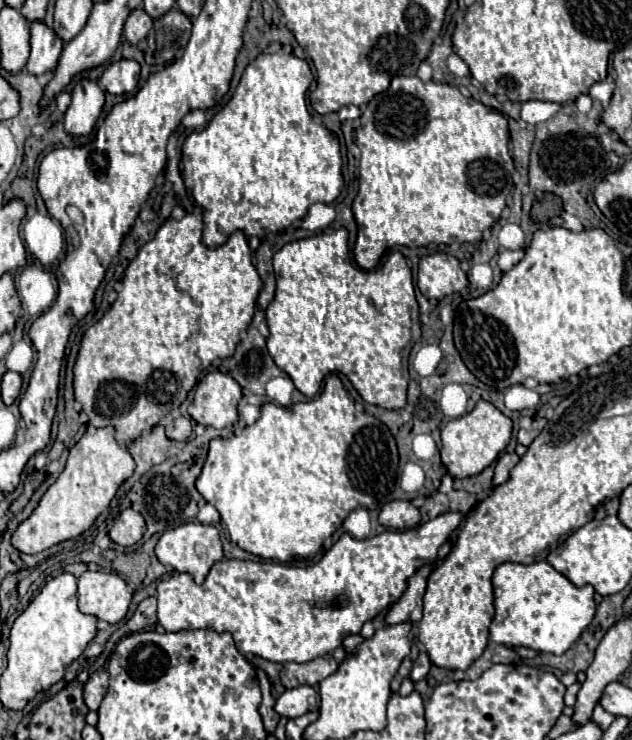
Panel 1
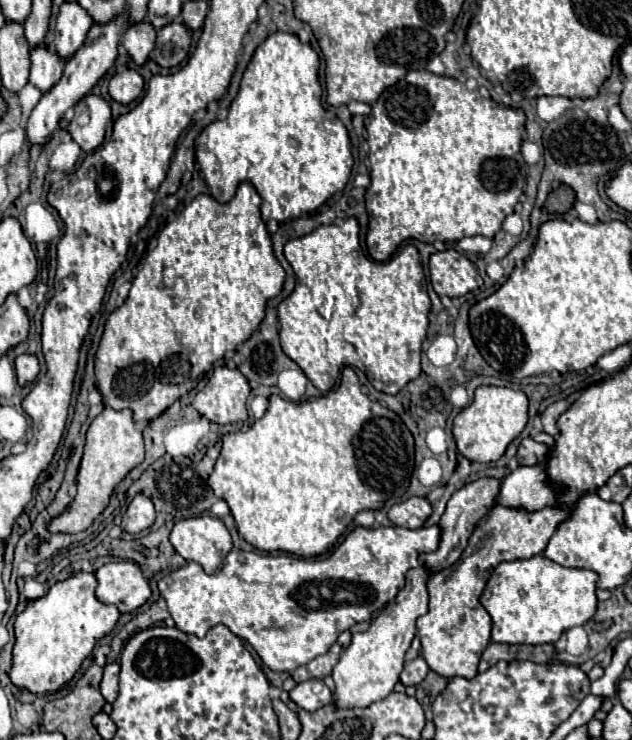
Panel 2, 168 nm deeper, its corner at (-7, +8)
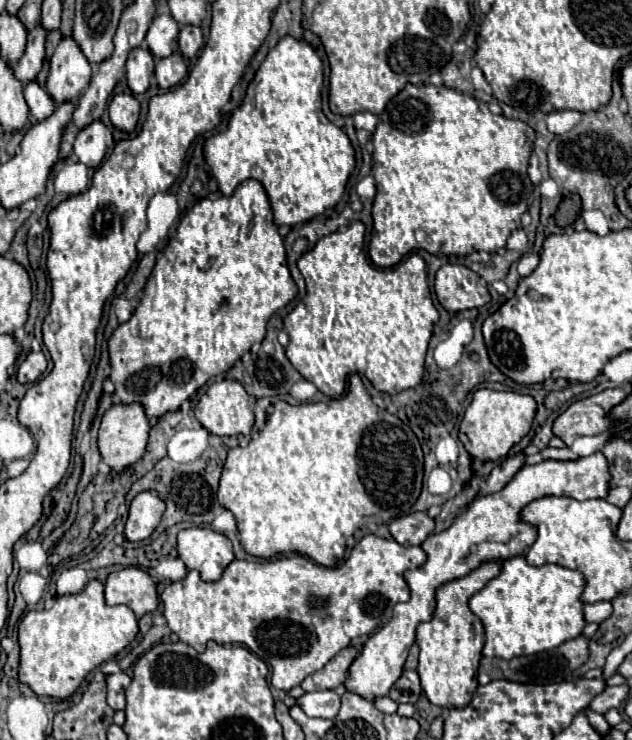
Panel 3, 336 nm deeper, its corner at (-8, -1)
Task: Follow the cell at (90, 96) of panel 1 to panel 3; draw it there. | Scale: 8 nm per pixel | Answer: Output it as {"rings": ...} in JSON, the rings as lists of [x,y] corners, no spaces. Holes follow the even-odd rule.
{"rings":[[[92,121],[82,127],[74,141],[74,153],[80,163],[88,165],[90,169],[96,169],[108,151],[110,135],[110,129],[102,121]]]}

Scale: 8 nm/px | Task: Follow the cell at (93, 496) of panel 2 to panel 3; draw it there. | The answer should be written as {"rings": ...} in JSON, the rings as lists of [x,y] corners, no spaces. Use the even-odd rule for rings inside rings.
{"rings":[[[132,403],[132,405],[112,405],[104,417],[102,417],[102,425],[100,425],[100,433],[98,433],[98,449],[100,449],[100,457],[102,463],[108,465],[110,469],[110,477],[116,477],[118,473],[126,471],[128,467],[132,467],[136,461],[142,459],[142,455],[146,453],[146,441],[148,441],[148,417],[144,415],[144,409],[140,407],[140,403]]]}

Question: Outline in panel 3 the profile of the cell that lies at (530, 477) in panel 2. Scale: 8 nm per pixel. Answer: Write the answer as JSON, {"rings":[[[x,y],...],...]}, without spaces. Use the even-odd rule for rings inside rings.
{"rings":[[[596,451],[576,461],[548,459],[538,465],[524,465],[502,491],[486,495],[486,497],[476,497],[468,505],[468,509],[460,513],[446,531],[432,535],[422,543],[428,555],[426,563],[418,569],[404,573],[412,599],[406,603],[398,603],[394,607],[394,617],[382,629],[378,629],[374,635],[368,637],[362,651],[356,655],[356,659],[352,661],[346,673],[346,681],[344,681],[346,689],[368,701],[386,697],[392,685],[402,675],[404,661],[414,643],[416,625],[432,619],[432,613],[436,607],[434,591],[440,585],[468,575],[482,561],[510,559],[510,557],[522,555],[522,551],[526,551],[536,541],[536,527],[522,521],[522,509],[528,507],[532,501],[550,497],[550,495],[572,497],[576,501],[606,497],[608,479],[610,479],[610,473],[608,473],[606,457],[600,451]]]}

